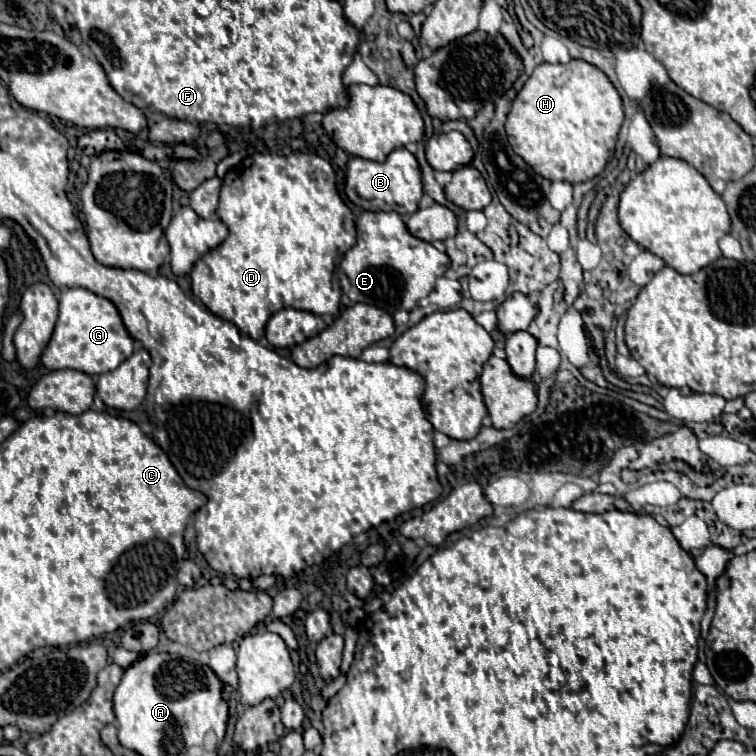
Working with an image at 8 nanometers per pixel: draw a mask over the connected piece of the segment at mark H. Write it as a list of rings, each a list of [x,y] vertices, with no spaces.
[[[571,60],[567,64],[539,64],[533,76],[525,82],[523,90],[513,100],[507,116],[507,138],[513,150],[529,164],[537,174],[547,180],[565,180],[571,184],[587,182],[601,174],[613,158],[617,134],[623,124],[623,102],[609,78],[593,64],[585,60]]]

